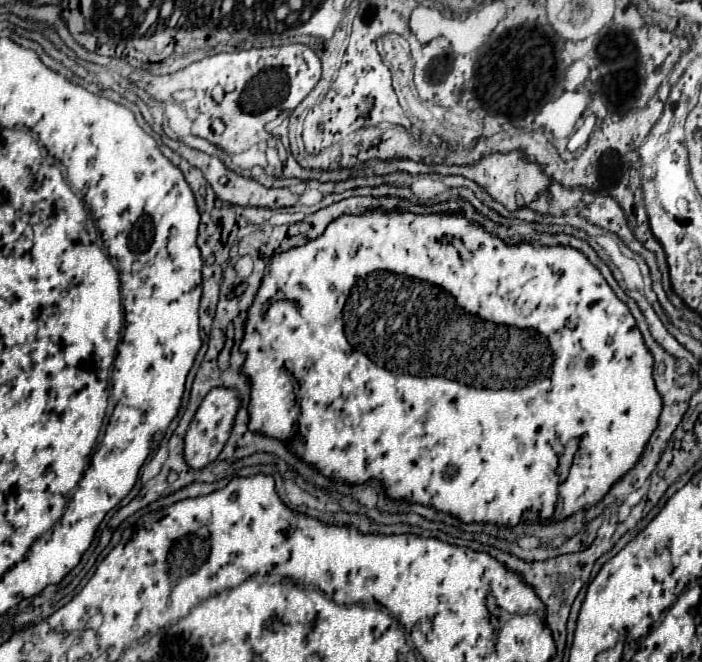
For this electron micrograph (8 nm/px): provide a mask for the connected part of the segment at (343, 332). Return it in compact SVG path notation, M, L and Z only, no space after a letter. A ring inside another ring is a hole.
M373 210L363 216L337 218L327 226L323 236L305 246L275 254L269 268L271 272L263 278L255 302L249 308L245 338L241 342L241 352L247 354L243 372L251 378L251 430L263 430L263 434L283 440L293 450L297 448L295 454L311 462L325 476L341 478L343 482L377 478L385 484L391 498L409 498L411 502L449 512L463 522L495 522L505 526L517 526L521 522L547 524L597 504L635 466L635 458L639 458L647 438L651 438L651 430L655 430L663 400L651 378L651 354L643 346L629 308L615 296L585 254L575 248L507 246L481 226L467 222L461 214L417 216L411 212ZM571 438L579 438L579 448L571 460L567 480L559 484L559 456Z

